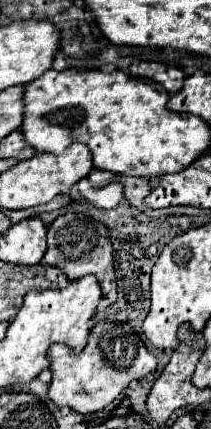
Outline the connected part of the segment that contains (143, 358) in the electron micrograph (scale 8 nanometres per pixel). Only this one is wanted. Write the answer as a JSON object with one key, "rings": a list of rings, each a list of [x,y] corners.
{"rings":[[[99,321],[91,331],[85,349],[79,355],[69,353],[65,345],[49,349],[49,369],[53,373],[49,385],[49,399],[59,407],[69,407],[75,413],[97,413],[105,409],[133,379],[143,379],[157,367],[157,359],[145,349],[135,329],[127,323]]]}

